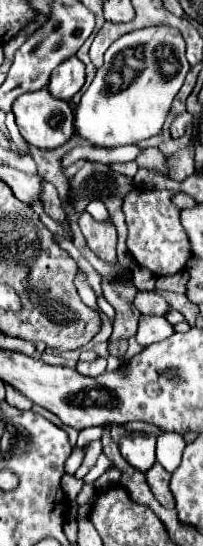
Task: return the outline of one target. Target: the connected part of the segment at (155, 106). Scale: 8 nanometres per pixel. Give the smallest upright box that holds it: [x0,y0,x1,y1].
[75,25,187,149]

